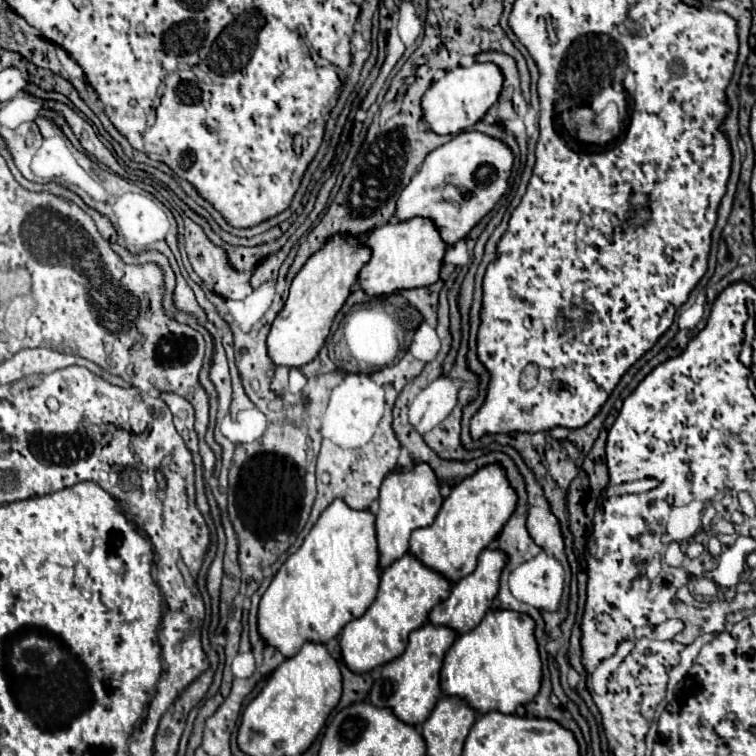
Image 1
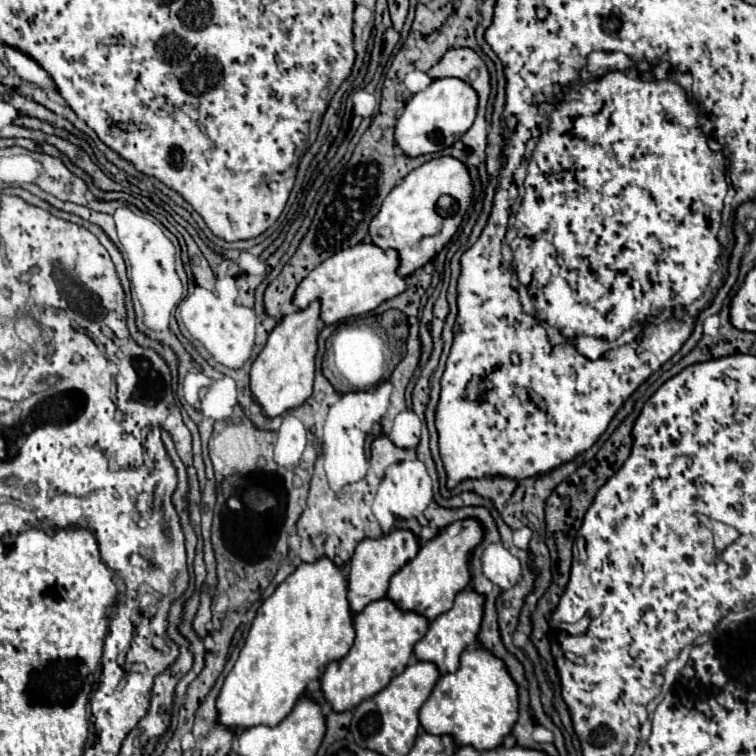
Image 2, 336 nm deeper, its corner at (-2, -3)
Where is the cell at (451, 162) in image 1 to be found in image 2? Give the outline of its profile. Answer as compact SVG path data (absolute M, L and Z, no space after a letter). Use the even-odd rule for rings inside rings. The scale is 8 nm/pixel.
M437 157L437 159L431 159L427 163L423 163L421 167L413 169L405 179L403 183L399 183L383 201L383 207L381 211L377 213L377 217L371 221L371 227L369 227L369 235L371 235L371 241L379 247L393 247L399 251L399 259L401 259L401 265L399 265L399 275L407 277L411 275L415 269L423 267L425 263L429 263L451 239L453 235L457 233L469 205L471 205L471 197L473 197L473 179L469 175L469 169L463 161L455 159L455 157ZM449 195L453 199L453 205L449 209L441 207L439 201L441 197Z

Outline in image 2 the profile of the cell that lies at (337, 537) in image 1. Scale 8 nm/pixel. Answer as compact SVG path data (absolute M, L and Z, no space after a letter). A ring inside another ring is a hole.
M317 559L317 563L301 563L297 571L291 573L275 589L275 593L261 603L239 659L235 661L233 671L227 675L217 699L219 721L225 727L237 729L253 725L277 725L289 715L299 695L305 693L307 683L319 679L331 661L349 653L355 631L351 607L347 601L347 585L349 581L341 567L337 567L331 559Z

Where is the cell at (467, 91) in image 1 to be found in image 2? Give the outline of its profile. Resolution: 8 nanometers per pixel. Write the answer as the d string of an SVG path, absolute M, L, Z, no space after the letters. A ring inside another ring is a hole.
M435 79L427 89L415 93L407 105L403 115L395 127L397 145L411 157L425 153L439 153L445 147L451 147L475 121L477 115L477 93L469 83L461 79Z

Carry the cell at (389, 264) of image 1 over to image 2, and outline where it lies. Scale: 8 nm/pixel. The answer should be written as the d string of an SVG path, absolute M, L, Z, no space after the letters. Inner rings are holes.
M359 243L347 247L333 257L325 259L317 269L313 269L297 287L293 303L305 309L311 301L321 301L321 319L325 325L343 321L347 317L363 315L379 307L383 301L401 295L407 289L405 277L397 273L399 255L393 249L381 249L375 243Z

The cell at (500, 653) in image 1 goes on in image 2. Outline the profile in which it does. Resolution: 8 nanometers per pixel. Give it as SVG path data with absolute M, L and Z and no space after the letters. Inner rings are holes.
M475 647L473 651L465 649L461 653L461 667L455 673L441 675L433 693L429 695L429 699L423 703L423 707L419 711L421 727L427 733L433 733L433 735L447 733L455 739L457 745L473 745L479 751L499 747L503 743L505 735L511 733L517 717L519 717L517 683L513 683L509 671L505 671L505 663L501 663L501 659L497 659L495 655L489 655L489 651L485 651L485 647Z

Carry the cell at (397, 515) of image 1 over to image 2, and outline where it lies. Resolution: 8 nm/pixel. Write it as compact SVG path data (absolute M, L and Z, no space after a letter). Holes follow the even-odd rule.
M395 529L389 535L381 535L379 539L363 539L349 565L349 605L357 613L367 603L383 599L387 595L389 579L395 571L399 571L409 559L413 559L419 551L419 537L409 529Z

